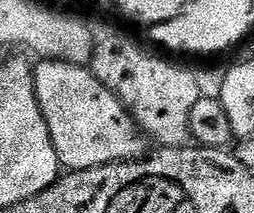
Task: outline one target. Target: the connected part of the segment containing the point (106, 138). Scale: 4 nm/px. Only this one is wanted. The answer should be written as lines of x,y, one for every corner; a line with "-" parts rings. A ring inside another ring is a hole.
38,60
33,70
33,87
51,143
55,143
57,160
66,170
78,173
119,161
139,161
146,156
145,133
138,128
124,103
95,77
89,67

